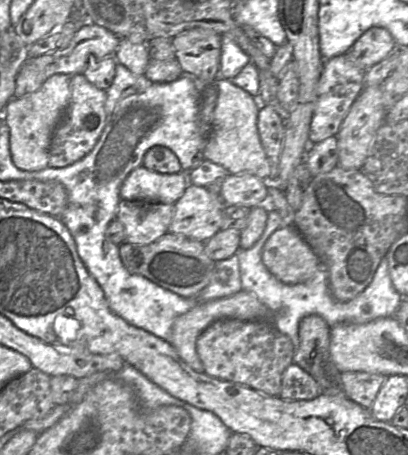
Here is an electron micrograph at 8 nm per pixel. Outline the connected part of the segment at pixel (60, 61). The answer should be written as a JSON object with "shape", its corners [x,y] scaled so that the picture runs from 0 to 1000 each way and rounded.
{"shape":[[[208,46],[164,103],[86,125],[83,138],[110,171],[142,160],[184,165],[201,160],[225,130],[279,121],[292,92],[277,70]]]}

